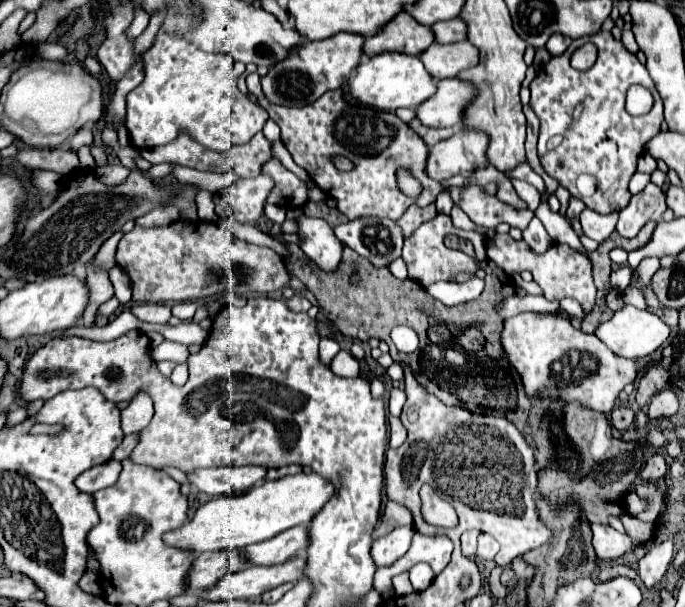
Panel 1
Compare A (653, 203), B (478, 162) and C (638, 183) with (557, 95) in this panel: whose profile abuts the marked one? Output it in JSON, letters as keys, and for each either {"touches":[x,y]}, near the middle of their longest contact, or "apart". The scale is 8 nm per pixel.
{"A":{"touches":[626,204]},"B":"apart","C":{"touches":[628,183]}}

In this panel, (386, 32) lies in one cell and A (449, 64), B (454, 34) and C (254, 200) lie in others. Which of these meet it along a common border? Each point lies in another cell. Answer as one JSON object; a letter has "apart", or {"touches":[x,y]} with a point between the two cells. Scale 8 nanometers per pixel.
{"A":{"touches":[427,48]},"B":{"touches":[433,33]},"C":"apart"}

